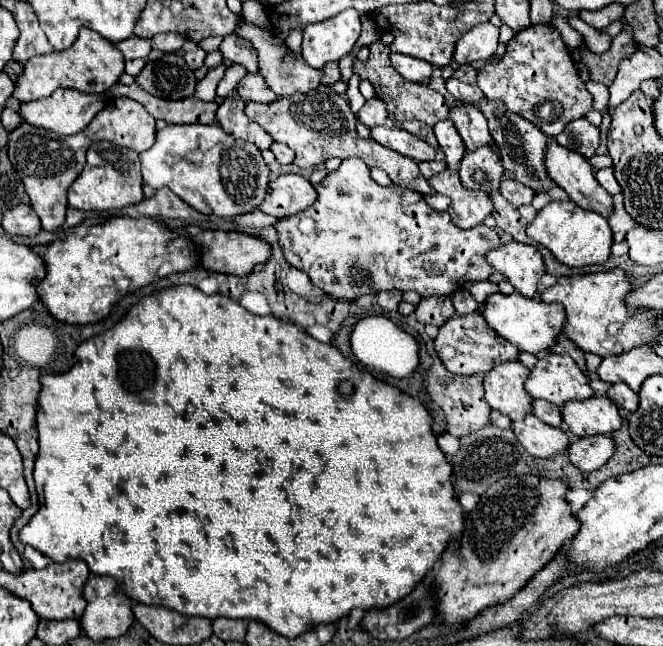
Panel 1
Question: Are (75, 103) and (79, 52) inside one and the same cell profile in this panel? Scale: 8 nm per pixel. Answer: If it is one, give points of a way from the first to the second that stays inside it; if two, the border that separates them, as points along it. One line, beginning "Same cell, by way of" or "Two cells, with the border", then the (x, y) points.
Two cells, with the border (17, 103), (32, 102), (49, 97), (59, 88), (75, 89), (80, 91), (81, 94), (86, 95), (106, 94)

